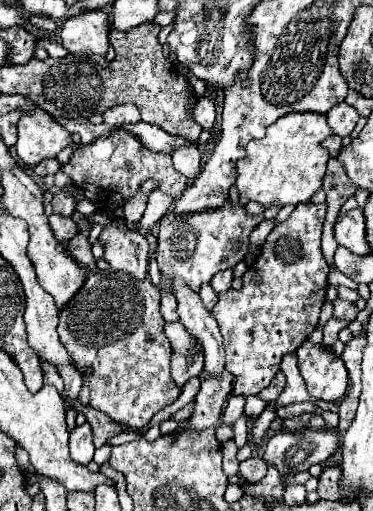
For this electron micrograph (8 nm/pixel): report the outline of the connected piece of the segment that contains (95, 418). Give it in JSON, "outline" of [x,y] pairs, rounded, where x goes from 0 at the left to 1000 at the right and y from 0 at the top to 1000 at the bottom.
{"outline":[[[201,783],[190,791],[206,806],[228,810],[233,826],[249,834],[249,849],[255,849],[255,873],[271,877],[292,857],[303,857],[303,849],[324,849],[335,845],[340,834],[319,830],[319,826],[303,826],[287,810],[276,810],[271,802],[255,802],[249,795],[223,795],[212,783]]]}

